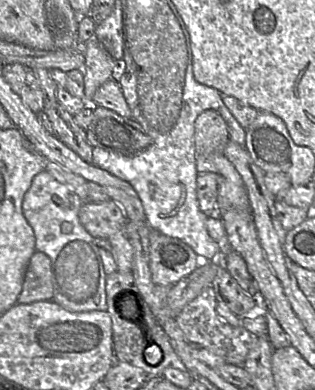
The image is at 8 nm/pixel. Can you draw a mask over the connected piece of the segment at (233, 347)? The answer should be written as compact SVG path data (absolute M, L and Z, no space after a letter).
M208 287L182 309L175 318L175 322L188 342L204 346L214 354L221 356L226 364L243 366L258 337L242 326L235 327L222 320L218 316L216 307L216 295Z

